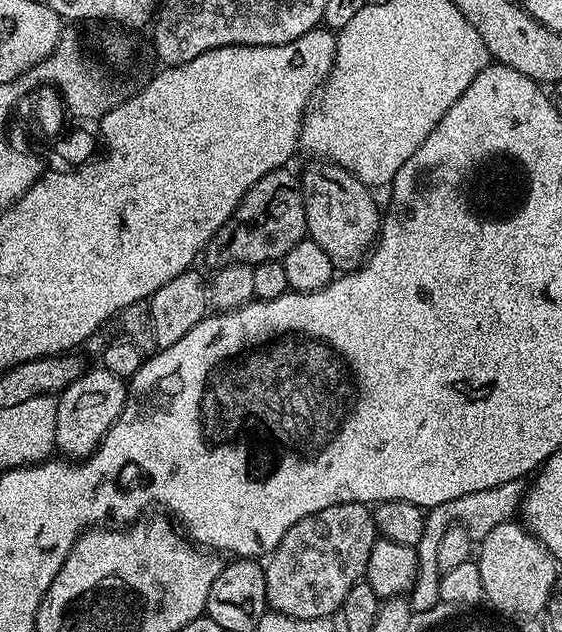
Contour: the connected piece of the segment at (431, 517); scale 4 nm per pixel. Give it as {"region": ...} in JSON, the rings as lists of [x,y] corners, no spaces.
{"region":[[[522,481],[500,483],[500,487],[488,487],[488,491],[472,491],[472,495],[460,495],[460,499],[452,499],[448,503],[440,503],[426,513],[424,535],[420,535],[416,555],[416,579],[410,588],[408,600],[411,614],[430,613],[440,605],[440,570],[436,563],[436,550],[440,548],[440,538],[448,527],[459,525],[468,531],[475,543],[481,543],[484,535],[492,531],[492,527],[500,527],[500,523],[511,520],[519,512],[524,485]]]}

